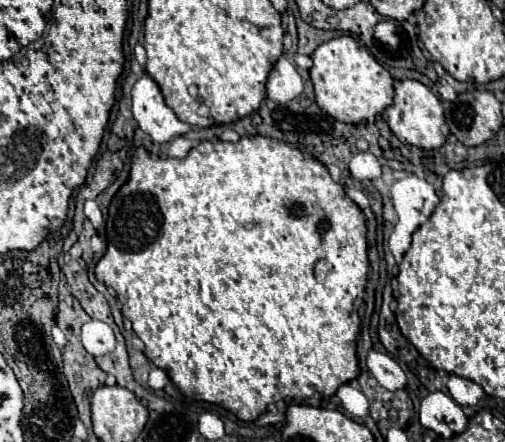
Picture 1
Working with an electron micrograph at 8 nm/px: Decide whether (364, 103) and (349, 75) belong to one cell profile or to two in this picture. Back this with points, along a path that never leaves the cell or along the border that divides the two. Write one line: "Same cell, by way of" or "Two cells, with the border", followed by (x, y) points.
Same cell, by way of (362, 104), (353, 87)

